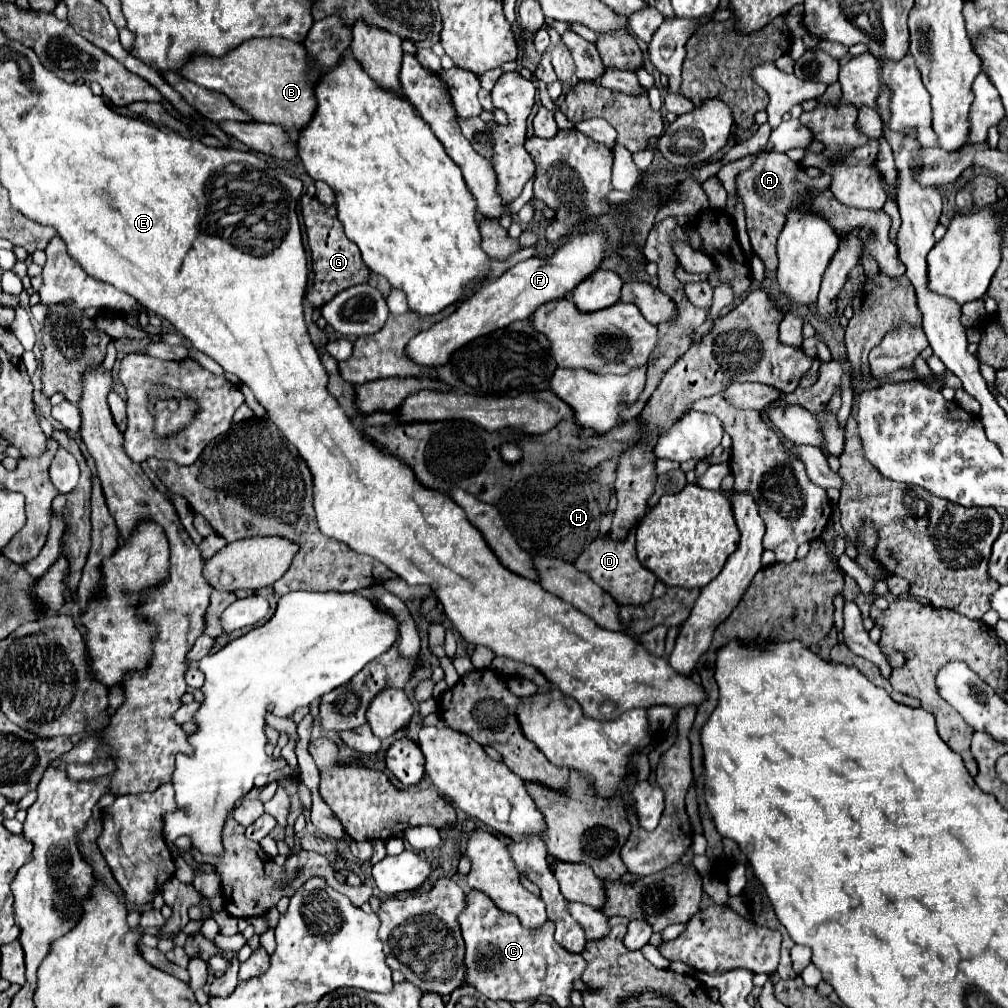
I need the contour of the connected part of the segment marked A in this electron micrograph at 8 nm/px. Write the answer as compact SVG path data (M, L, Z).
M761 153L757 155L757 161L747 169L741 171L737 175L737 189L739 189L739 197L745 205L745 217L747 217L747 233L751 237L751 245L753 251L763 259L765 267L769 271L777 269L777 251L775 251L775 243L777 237L783 229L783 223L787 219L787 209L799 199L801 195L801 203L805 209L811 209L815 213L821 213L839 233L839 237L847 237L847 235L857 235L865 241L865 253L873 255L879 263L879 269L883 273L887 273L889 277L899 277L903 275L903 263L899 263L896 245L891 243L889 239L889 230L891 227L891 219L885 211L867 211L867 209L855 209L855 207L847 207L843 203L839 203L835 199L835 195L831 193L831 175L821 175L811 179L805 171L801 171L797 167L795 161L791 161L785 153Z

